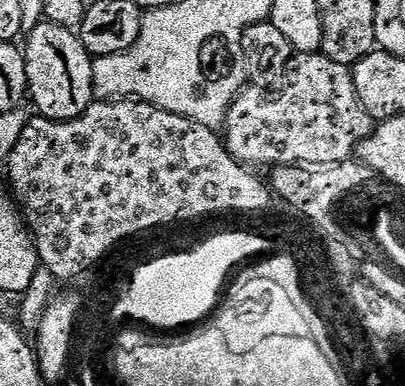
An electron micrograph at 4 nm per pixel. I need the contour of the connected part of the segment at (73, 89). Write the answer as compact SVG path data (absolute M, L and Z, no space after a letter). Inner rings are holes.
M42 22L24 41L23 51L29 83L28 99L31 104L33 100L40 115L49 120L75 120L94 104L94 57L89 55L74 29Z

